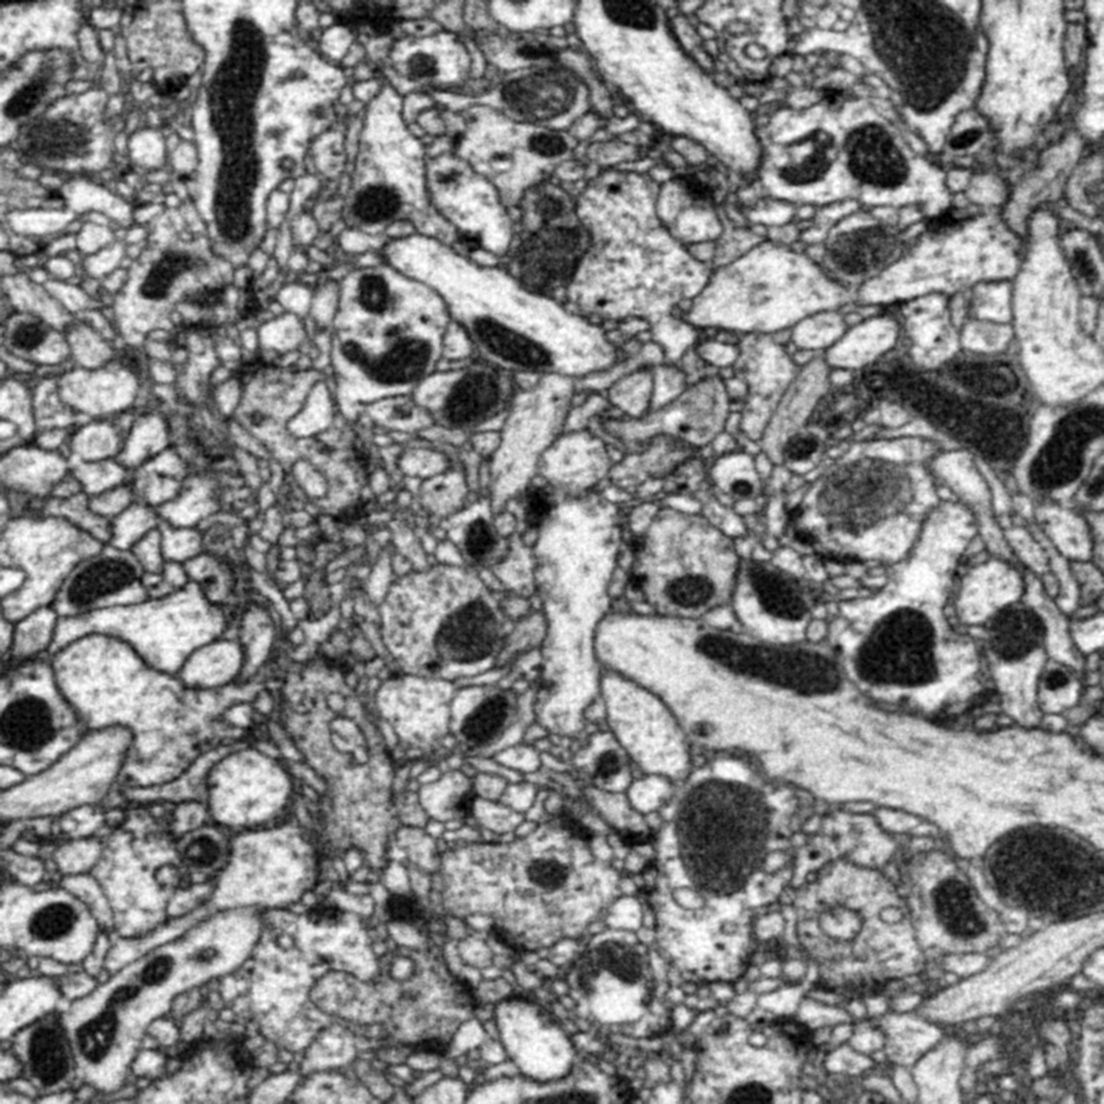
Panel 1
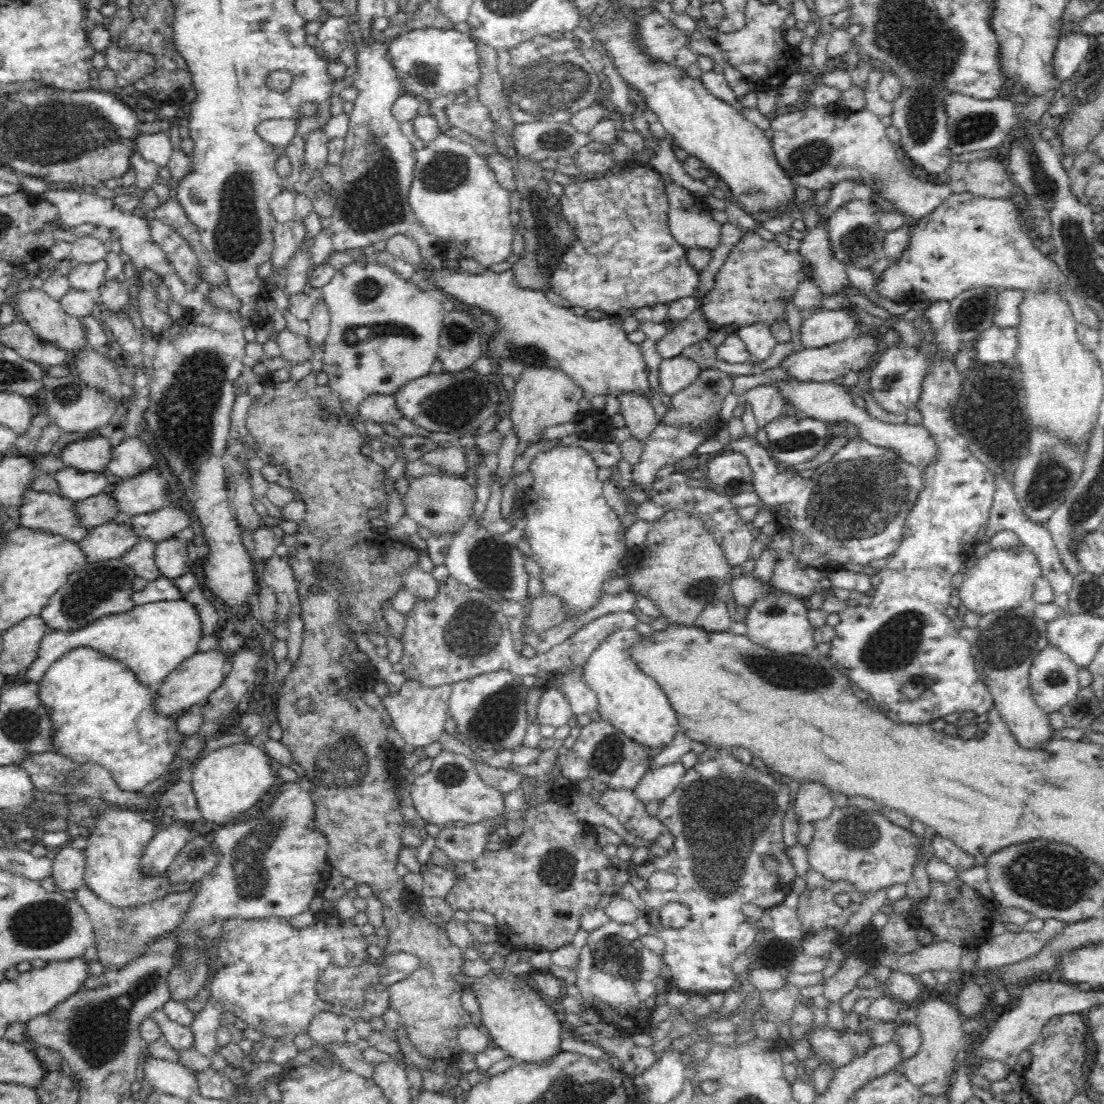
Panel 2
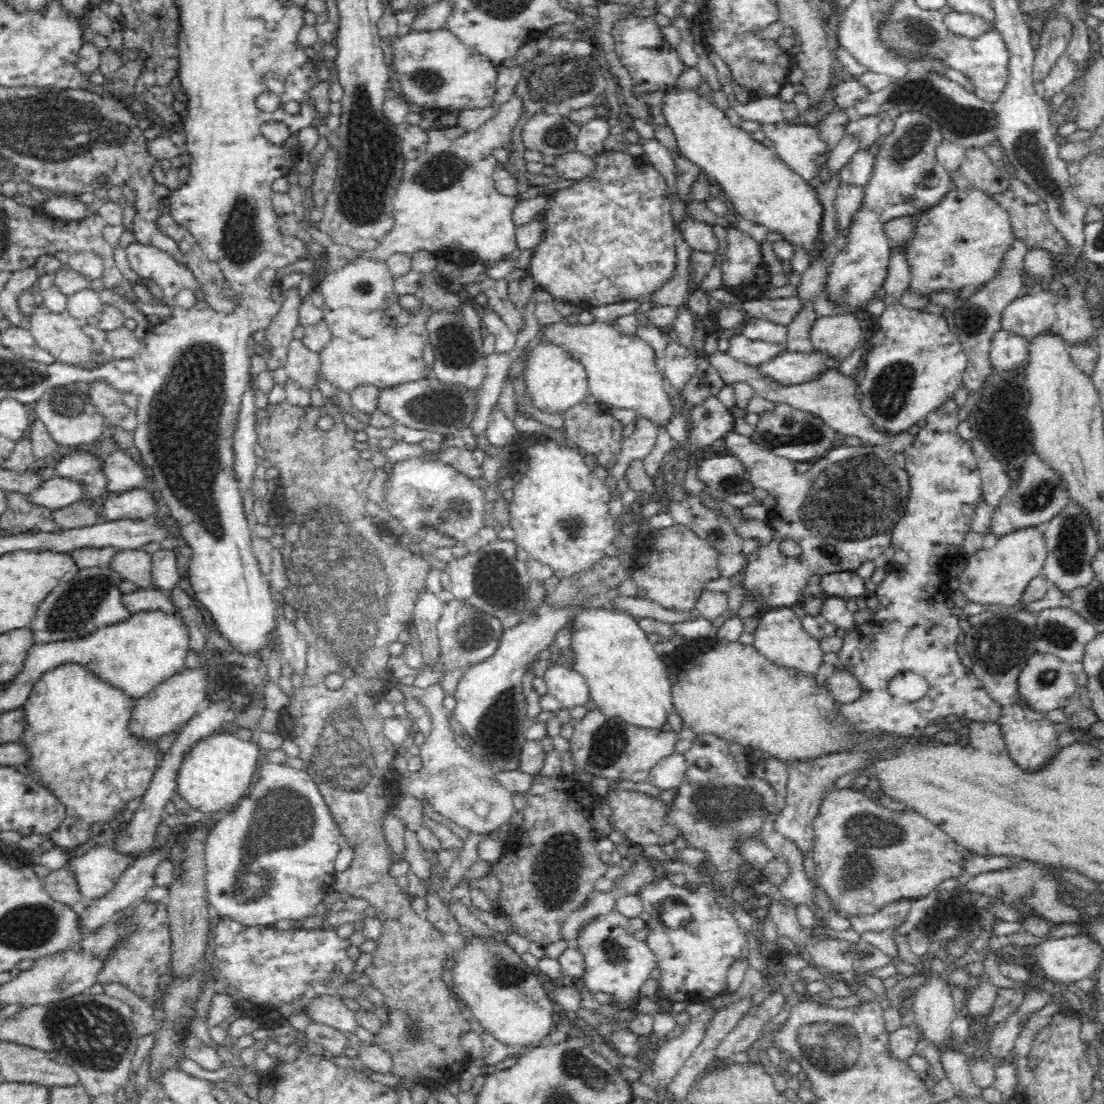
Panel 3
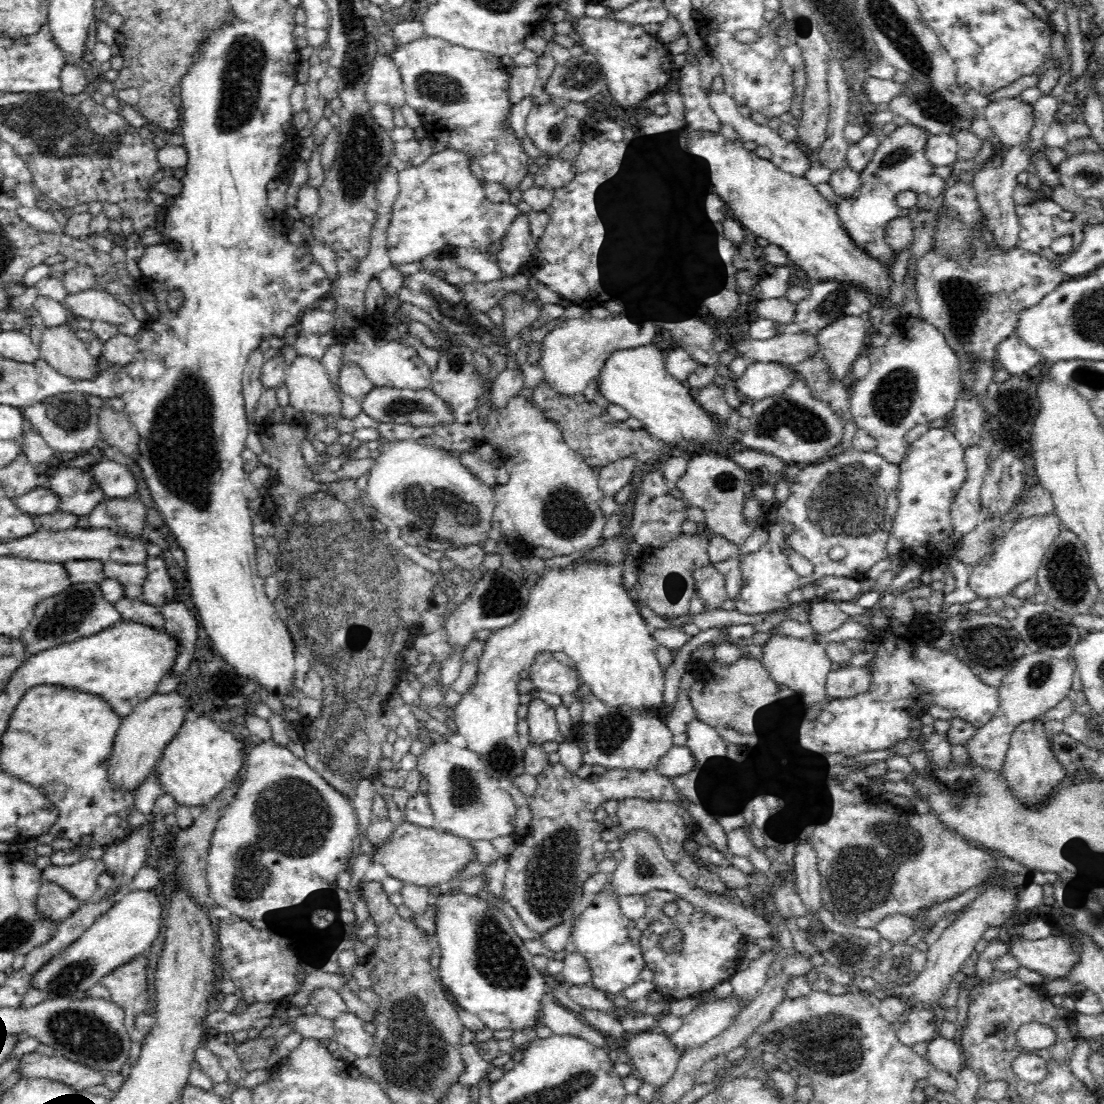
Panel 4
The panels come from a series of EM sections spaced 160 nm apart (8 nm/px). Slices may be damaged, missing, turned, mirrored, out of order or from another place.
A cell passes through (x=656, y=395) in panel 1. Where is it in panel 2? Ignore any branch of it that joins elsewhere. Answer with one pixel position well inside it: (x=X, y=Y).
(x=677, y=374)

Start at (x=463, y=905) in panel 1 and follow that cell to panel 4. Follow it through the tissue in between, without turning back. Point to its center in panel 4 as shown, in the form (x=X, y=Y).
(x=545, y=877)

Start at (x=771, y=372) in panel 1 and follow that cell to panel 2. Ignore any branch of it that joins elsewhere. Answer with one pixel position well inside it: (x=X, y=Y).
(x=760, y=342)

